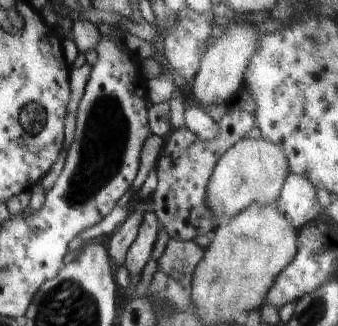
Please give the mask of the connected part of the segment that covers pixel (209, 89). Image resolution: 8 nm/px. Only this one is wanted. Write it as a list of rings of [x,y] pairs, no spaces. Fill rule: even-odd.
[[[238,25],[228,26],[223,34],[216,38],[214,44],[208,45],[198,64],[198,70],[194,73],[192,94],[197,104],[204,108],[207,104],[229,104],[230,98],[236,94],[236,90],[243,84],[243,74],[252,53],[257,49],[258,34],[250,28]]]

